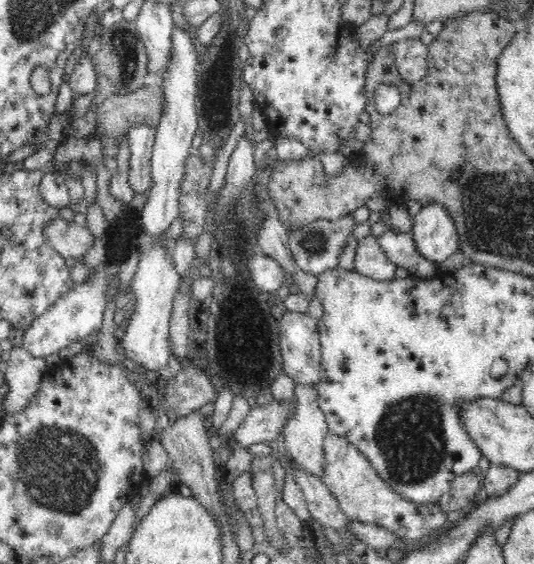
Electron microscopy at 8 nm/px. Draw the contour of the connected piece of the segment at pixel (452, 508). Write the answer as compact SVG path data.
M471 471L455 478L451 491L440 498L441 511L454 517L458 510L469 506L469 502L483 495L482 484L482 477Z

